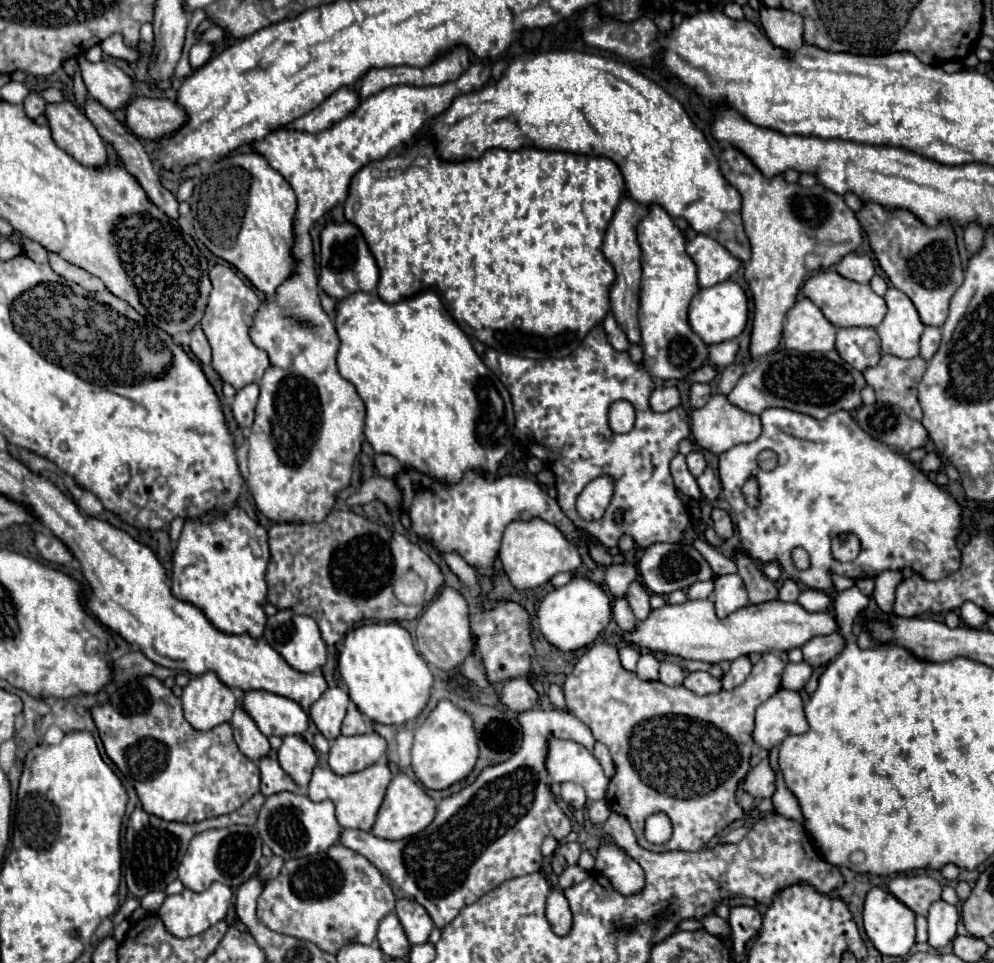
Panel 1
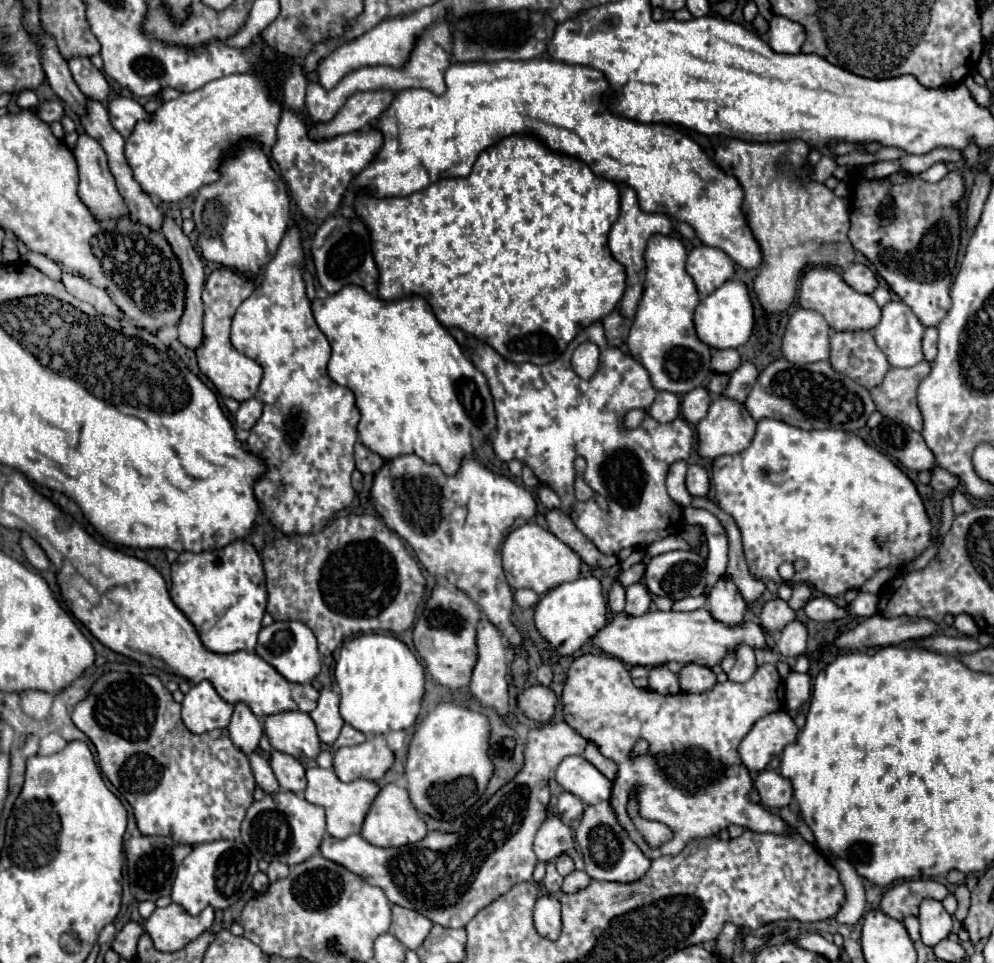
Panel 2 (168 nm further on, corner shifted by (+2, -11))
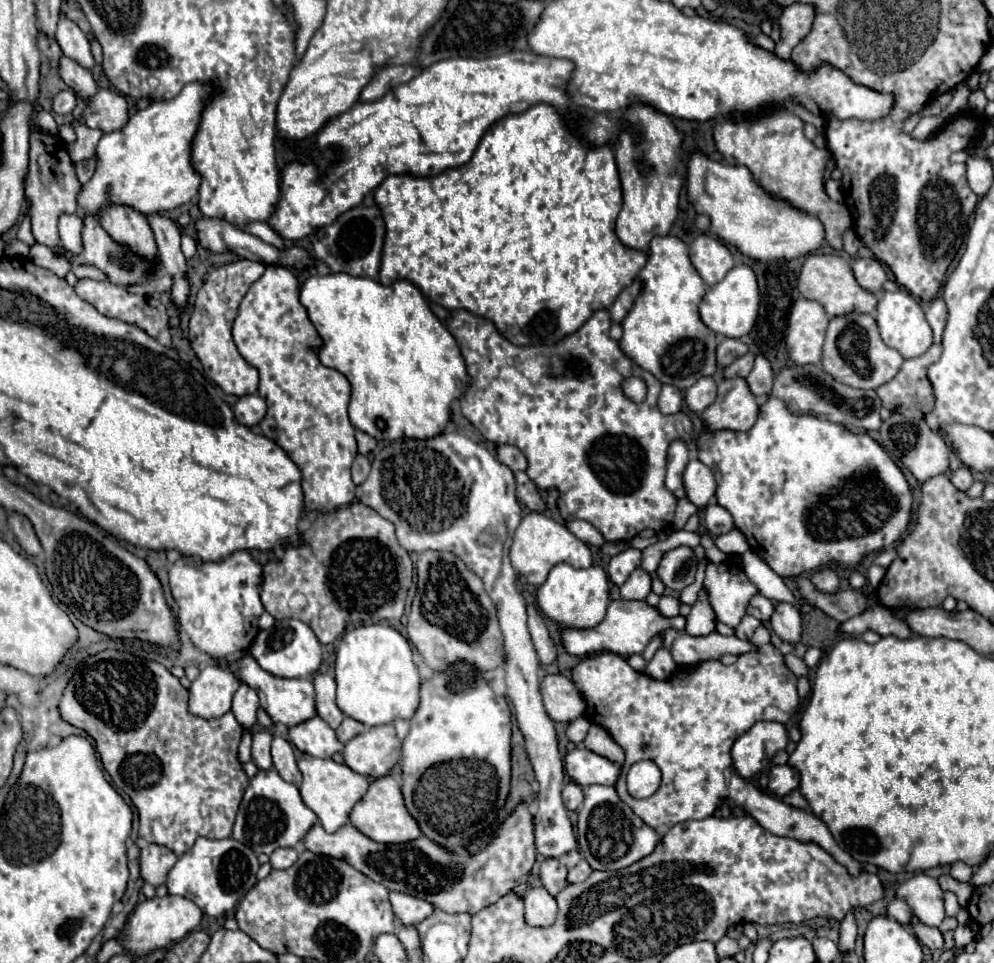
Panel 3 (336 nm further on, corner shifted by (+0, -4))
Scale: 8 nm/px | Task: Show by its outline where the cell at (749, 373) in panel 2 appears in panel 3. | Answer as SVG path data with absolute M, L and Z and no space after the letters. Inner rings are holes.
M756 355L756 361L754 361L754 369L750 371L750 375L746 377L746 383L750 387L750 391L756 395L756 397L762 397L762 395L768 395L770 389L772 389L772 367L768 363L768 359L764 355Z

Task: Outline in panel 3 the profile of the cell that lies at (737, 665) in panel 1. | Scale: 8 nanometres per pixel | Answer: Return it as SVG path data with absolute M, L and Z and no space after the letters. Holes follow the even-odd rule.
M744 615L744 619L740 621L740 625L736 627L736 637L752 637L752 633L756 631L756 627L760 625L758 619L750 617L750 615Z

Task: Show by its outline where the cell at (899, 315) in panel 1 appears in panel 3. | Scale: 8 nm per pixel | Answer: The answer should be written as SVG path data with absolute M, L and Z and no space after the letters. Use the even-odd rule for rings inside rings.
M884 291L884 297L878 301L874 319L880 327L882 341L888 347L896 349L904 359L920 357L932 345L932 329L930 329L926 317L924 317L924 311L922 311L920 303L914 297L910 297L908 291L896 291L896 293Z

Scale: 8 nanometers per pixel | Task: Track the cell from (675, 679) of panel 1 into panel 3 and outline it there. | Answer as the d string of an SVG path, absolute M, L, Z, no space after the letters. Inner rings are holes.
M660 647L660 649L656 651L656 655L652 657L652 661L646 665L646 671L644 671L644 673L646 673L648 677L652 677L652 679L666 681L674 671L676 671L676 663L674 663L670 651L664 649L664 647Z

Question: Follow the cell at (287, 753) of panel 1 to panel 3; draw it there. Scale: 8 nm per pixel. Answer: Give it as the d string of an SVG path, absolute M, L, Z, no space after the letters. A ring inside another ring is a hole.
M274 737L274 741L272 741L272 761L274 761L274 769L280 773L280 777L284 781L300 785L302 773L296 765L294 749L284 737Z

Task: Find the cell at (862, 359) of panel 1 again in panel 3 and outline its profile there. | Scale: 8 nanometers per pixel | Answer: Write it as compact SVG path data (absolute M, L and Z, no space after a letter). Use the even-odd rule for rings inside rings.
M842 315L830 319L826 341L824 341L824 357L822 357L822 369L834 375L838 381L858 387L858 389L876 389L884 383L888 383L900 369L904 357L884 345L878 333L878 325L870 315Z

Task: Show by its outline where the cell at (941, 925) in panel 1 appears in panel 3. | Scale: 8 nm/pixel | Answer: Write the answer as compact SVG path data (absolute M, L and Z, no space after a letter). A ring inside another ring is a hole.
M914 875L896 889L896 895L902 897L912 907L914 915L928 927L940 927L946 917L944 891L934 877Z

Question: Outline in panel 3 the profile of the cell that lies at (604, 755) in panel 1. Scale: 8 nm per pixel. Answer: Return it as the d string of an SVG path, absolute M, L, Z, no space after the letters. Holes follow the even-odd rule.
M592 725L586 739L584 739L584 747L594 751L596 755L608 757L610 761L616 761L616 765L624 763L624 751L620 749L620 745L616 745L616 741L608 735L606 729Z

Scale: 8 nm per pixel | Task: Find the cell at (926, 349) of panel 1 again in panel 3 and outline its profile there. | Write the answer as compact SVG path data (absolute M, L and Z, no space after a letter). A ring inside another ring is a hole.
M936 297L930 303L928 311L926 311L926 319L928 319L928 323L930 323L932 331L934 331L934 343L940 343L942 341L942 331L944 331L944 325L946 325L946 315L948 313L946 313L944 301L940 297Z

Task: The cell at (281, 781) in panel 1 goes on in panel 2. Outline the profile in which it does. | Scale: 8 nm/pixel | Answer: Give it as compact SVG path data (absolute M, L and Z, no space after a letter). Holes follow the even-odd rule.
M254 750L250 756L250 766L252 766L252 772L254 772L254 778L256 778L256 784L266 790L266 792L274 792L278 790L278 780L268 764L268 758L262 756L262 752Z

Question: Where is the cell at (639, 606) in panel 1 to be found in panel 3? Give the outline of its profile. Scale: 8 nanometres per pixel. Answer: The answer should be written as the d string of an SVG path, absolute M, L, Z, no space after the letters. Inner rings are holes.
M638 567L638 569L634 569L630 573L630 577L626 579L626 583L620 587L620 593L622 593L624 599L638 599L638 601L642 601L652 591L650 583L652 583L650 575L644 569Z

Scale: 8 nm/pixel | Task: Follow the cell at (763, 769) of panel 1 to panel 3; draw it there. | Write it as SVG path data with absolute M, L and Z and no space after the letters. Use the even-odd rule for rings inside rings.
M774 765L768 773L768 791L776 797L784 797L786 793L794 791L798 787L798 771L790 765ZM796 775L796 781L794 781Z

